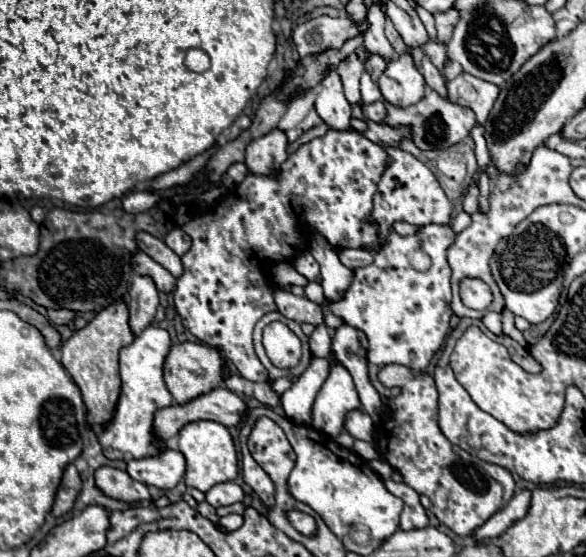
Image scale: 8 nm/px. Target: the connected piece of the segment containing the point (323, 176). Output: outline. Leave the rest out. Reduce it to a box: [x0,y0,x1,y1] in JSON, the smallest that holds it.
[173,129,389,383]

